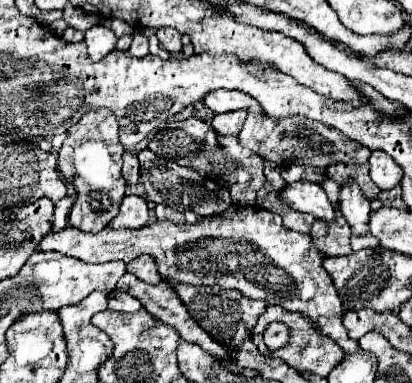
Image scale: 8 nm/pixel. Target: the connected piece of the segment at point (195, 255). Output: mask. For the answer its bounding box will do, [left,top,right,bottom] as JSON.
[38,204,360,352]

